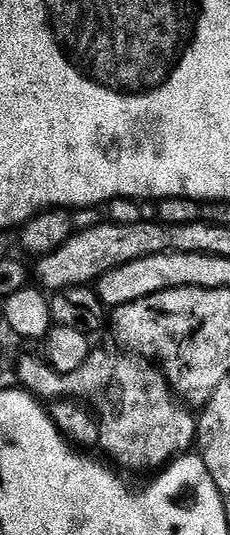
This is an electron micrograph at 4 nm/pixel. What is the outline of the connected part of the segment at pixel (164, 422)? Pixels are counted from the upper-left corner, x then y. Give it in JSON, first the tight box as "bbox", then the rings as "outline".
{"bbox":[18,354,197,472],"outline":[[[27,354],[19,362],[18,385],[40,400],[82,400],[90,404],[99,419],[99,446],[108,454],[106,457],[123,472],[128,472],[127,470],[158,472],[167,463],[174,462],[179,455],[188,453],[196,445],[197,418],[177,397],[158,365],[147,360],[131,361],[135,362],[120,364],[119,378],[107,378],[106,364],[97,363],[94,357],[85,360],[85,364],[77,368],[77,372],[62,374],[53,369],[42,357],[34,358],[33,355]]]}

